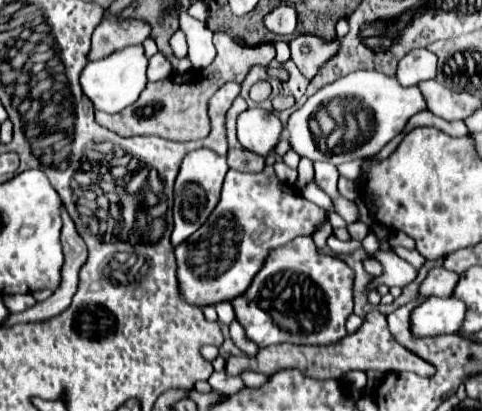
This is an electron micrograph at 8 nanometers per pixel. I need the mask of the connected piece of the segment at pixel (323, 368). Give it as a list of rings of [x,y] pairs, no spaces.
[[[370,311],[364,319],[364,325],[352,333],[346,335],[342,341],[328,345],[328,347],[302,347],[302,345],[290,345],[290,343],[282,343],[282,345],[270,345],[260,349],[260,353],[256,357],[228,357],[226,361],[226,373],[228,375],[240,375],[242,371],[260,371],[266,375],[274,375],[276,371],[282,369],[300,369],[310,377],[320,377],[320,379],[340,379],[350,371],[412,371],[420,377],[430,377],[434,375],[434,367],[420,359],[418,355],[414,355],[412,351],[408,351],[406,347],[398,345],[394,341],[394,337],[390,335],[388,327],[386,327],[386,317],[380,311]]]

